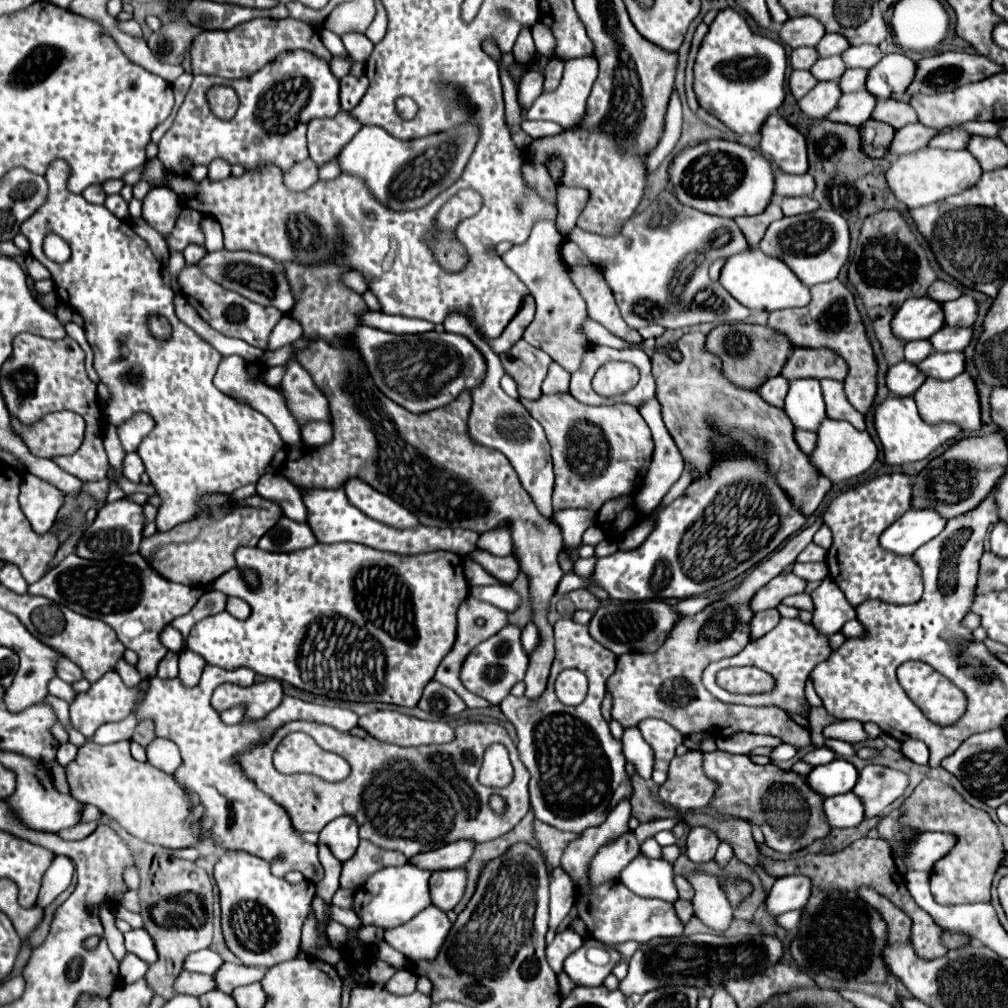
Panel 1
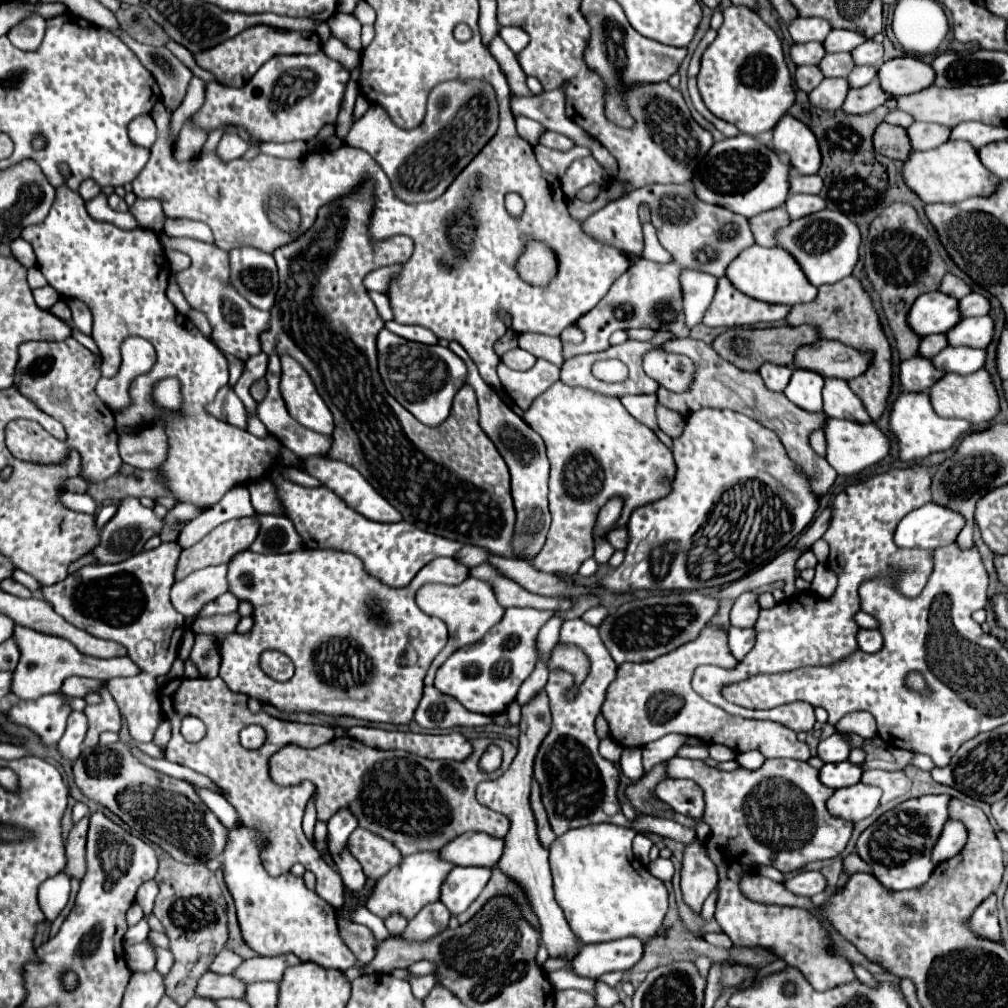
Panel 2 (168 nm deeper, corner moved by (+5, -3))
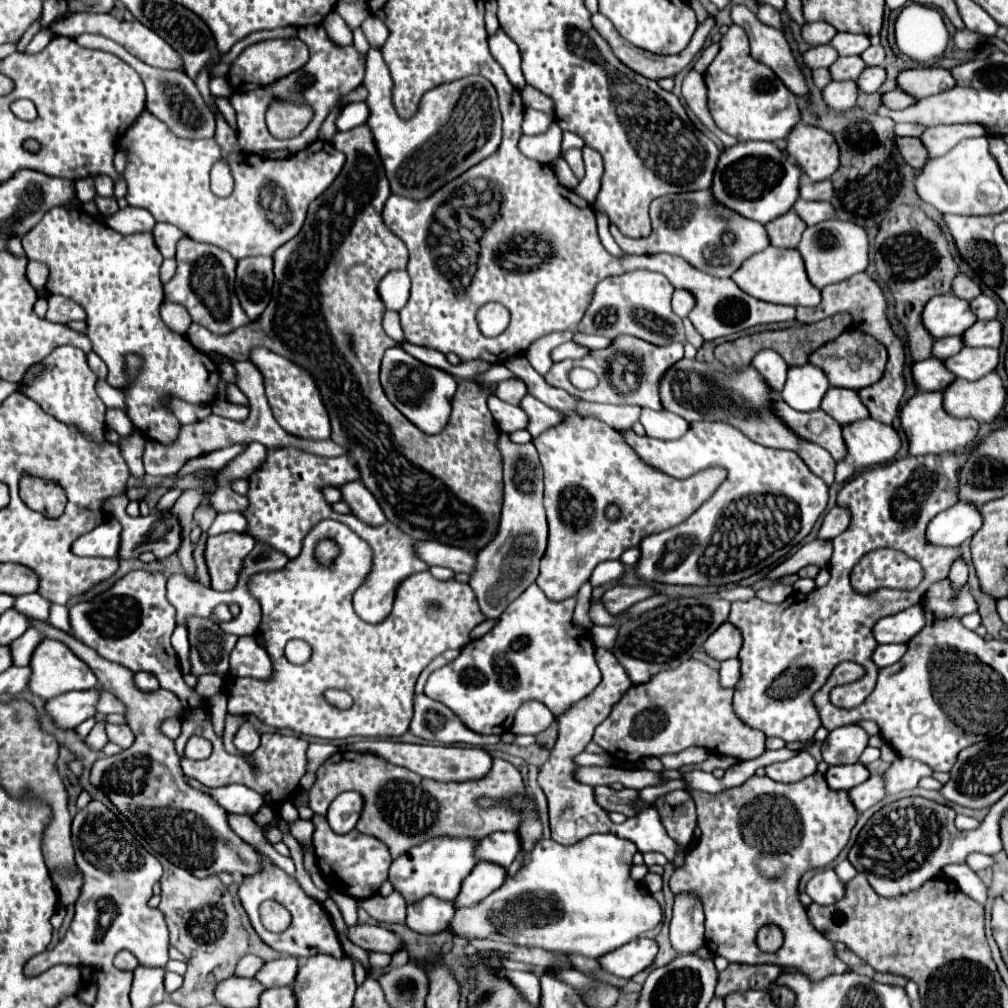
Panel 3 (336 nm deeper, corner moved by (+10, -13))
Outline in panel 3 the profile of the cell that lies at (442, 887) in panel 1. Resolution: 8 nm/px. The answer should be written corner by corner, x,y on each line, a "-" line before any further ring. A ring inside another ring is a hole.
479,861
475,869
465,879
461,893
455,899
455,909
471,907
485,899
489,893
499,889
505,883
507,871
501,865
493,865
491,861

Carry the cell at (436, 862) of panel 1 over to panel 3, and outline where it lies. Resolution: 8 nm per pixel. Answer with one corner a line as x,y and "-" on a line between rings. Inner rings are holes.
501,831
481,839
477,847
477,857
481,861
493,861
497,865
509,867
519,851
521,851
519,831

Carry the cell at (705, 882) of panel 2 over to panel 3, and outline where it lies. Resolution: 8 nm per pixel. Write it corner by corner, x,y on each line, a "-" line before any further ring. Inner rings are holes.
679,895
673,905
671,919
671,945
679,955
689,955
705,945
703,913
695,895

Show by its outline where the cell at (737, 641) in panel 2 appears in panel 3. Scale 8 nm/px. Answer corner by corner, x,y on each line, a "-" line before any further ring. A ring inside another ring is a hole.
737,659
723,661
721,669
719,669
719,685
721,687
735,687
737,681
739,681
739,661

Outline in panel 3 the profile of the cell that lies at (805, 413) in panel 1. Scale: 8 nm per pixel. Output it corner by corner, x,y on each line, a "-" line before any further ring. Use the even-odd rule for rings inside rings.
805,363
789,367
781,399
797,411
815,411
821,405
821,399
827,389
829,389
829,379
825,379
823,369

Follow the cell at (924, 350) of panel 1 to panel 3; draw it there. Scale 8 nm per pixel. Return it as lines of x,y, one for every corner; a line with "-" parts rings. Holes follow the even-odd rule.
943,337
943,339
937,339
935,345
933,345
933,355
939,357
939,359
945,359
945,357
953,357
957,351
963,349
963,337

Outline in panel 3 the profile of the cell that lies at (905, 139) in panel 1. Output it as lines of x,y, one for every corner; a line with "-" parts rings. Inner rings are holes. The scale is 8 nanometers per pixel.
963,123
963,125
937,125
937,127
929,127
921,141
925,143
929,157
941,157
947,151
951,151
961,139
967,137
981,137
985,135
985,127
983,125
973,125
973,123

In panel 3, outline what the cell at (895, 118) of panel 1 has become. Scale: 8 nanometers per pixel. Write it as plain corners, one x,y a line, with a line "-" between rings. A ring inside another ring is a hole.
897,123
895,125
895,133
899,137
921,137
923,131
925,131
923,125
913,125
913,123

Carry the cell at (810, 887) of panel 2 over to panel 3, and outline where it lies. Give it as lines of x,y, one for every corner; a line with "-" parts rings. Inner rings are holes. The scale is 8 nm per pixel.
825,869
809,879
807,895
819,905
833,905
841,899
841,895
845,895
845,883
833,869

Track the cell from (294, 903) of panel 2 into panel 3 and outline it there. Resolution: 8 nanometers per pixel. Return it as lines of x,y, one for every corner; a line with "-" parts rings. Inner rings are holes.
261,855
263,859
263,871
253,875
253,877
247,877
241,885
239,885
239,897
241,897
241,903
255,927
255,931
259,933
259,937
275,951
279,953
285,953
285,955
293,955
293,957
311,957
311,955
331,955
331,957
343,957
343,949
341,949
341,943
337,939
337,931
331,923
331,917
327,915
327,911
323,909
321,903
317,903
315,899
307,897
303,893
303,889
299,887
299,883
289,877
285,871
281,871
279,867
275,867
265,855
-
265,899
275,899
279,901
289,913
291,913
291,925
287,931
283,933
271,933
263,927
261,919
259,919
259,905
265,901

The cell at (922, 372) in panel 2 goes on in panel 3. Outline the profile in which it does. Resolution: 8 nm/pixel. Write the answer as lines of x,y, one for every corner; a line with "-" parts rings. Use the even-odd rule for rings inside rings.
937,357
915,363
913,379
919,391
943,391
955,381
953,373
949,373
949,369
945,369
945,363

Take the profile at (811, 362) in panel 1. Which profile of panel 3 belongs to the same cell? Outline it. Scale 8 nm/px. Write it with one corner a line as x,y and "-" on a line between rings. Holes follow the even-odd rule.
849,329
841,337
837,337
835,341
819,347
809,357
809,363
821,367
825,371
825,375
829,377
829,383
833,387
863,389
863,387
877,383
883,377
883,371
885,371
885,365
887,365
887,349
877,339
865,335
857,329

